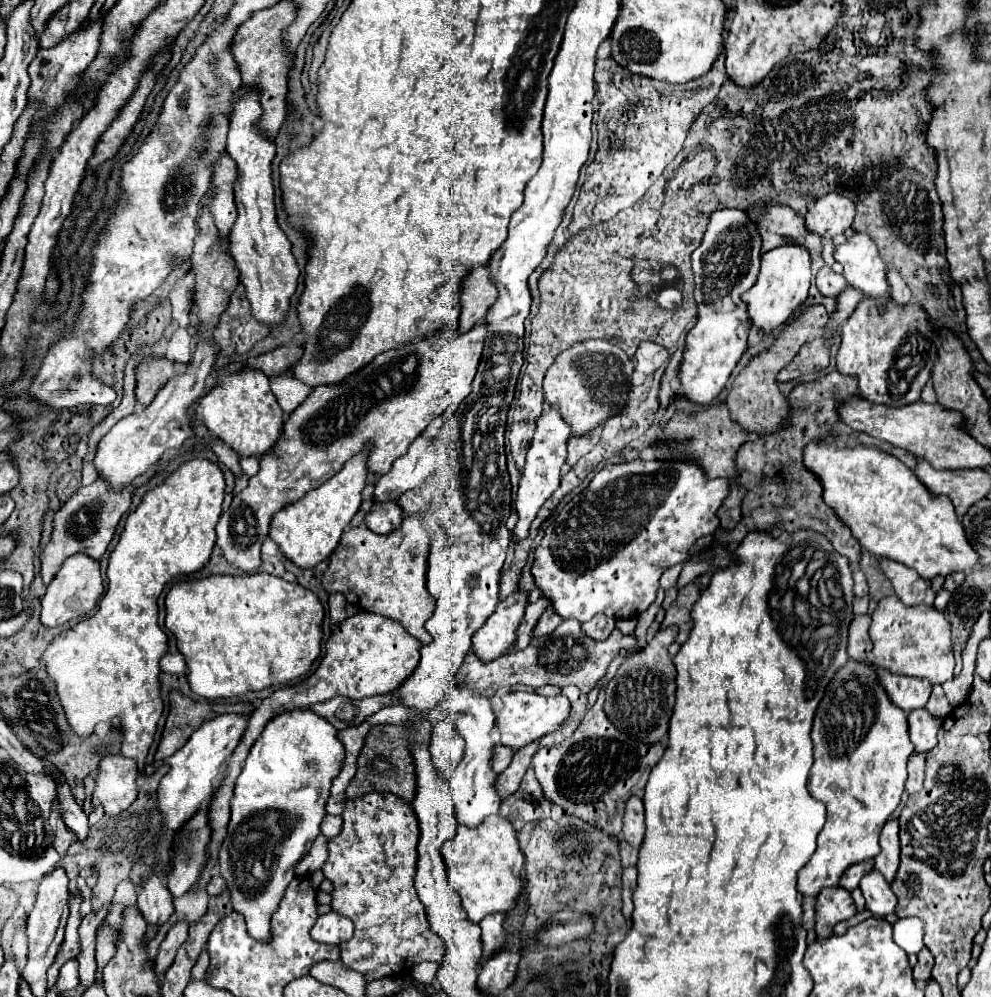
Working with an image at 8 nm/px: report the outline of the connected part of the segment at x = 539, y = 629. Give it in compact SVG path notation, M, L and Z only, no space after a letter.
M548 608L544 614L542 614L542 618L538 620L538 624L536 624L536 628L534 628L534 636L544 636L544 634L550 634L552 630L556 630L556 626L562 622L562 618L552 610L552 608Z

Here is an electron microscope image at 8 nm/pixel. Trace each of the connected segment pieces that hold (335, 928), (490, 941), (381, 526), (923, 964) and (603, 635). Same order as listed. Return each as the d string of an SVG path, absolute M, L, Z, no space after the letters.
M334 910L318 916L316 924L310 930L310 936L316 942L328 942L328 944L342 944L342 942L350 940L352 934L354 934L354 924L350 922L350 918L334 912Z
M504 914L486 916L480 922L482 942L484 942L484 960L488 960L496 950L500 950L502 946L506 946L506 942L508 942L508 936L504 934L502 922L504 922Z
M374 502L364 516L364 524L372 532L388 534L396 530L402 522L402 508L396 502Z
M924 946L924 948L918 952L918 962L916 962L916 966L912 968L914 978L916 978L916 980L928 980L928 978L930 978L930 972L932 972L932 966L934 966L934 956L932 956L930 950Z
M598 614L592 620L588 620L588 622L582 624L584 632L590 638L594 638L594 640L606 640L610 636L610 632L614 630L614 626L616 626L616 620L614 618L608 618L604 614Z

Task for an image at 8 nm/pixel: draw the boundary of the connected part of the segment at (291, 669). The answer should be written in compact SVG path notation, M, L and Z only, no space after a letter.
M256 572L240 576L210 574L198 580L174 582L166 600L166 628L174 632L176 646L186 660L186 680L194 694L204 698L232 698L248 690L262 690L272 684L290 682L306 674L320 656L324 608L318 596L300 584L286 582L278 576Z

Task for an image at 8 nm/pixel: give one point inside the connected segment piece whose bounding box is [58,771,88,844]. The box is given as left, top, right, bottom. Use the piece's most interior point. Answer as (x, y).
(74, 817)

